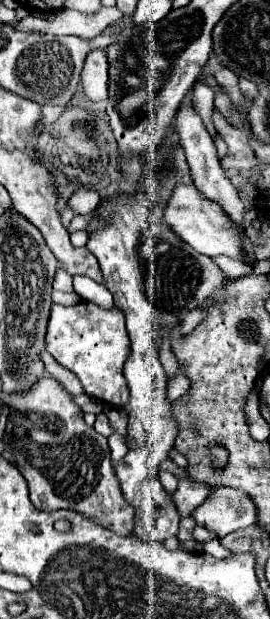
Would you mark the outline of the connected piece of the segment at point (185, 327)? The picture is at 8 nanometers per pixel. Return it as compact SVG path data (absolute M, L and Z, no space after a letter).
M195 309L195 311L189 311L187 315L185 315L185 319L181 321L181 325L179 325L179 335L189 335L195 327L197 327L197 323L203 319L203 311L201 309Z

